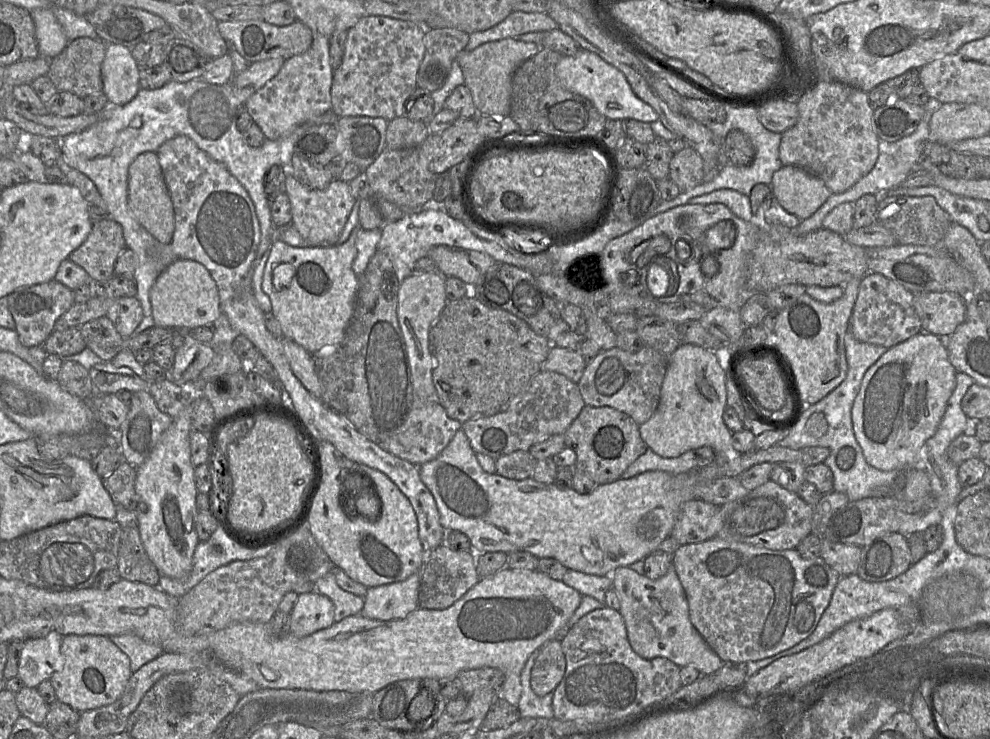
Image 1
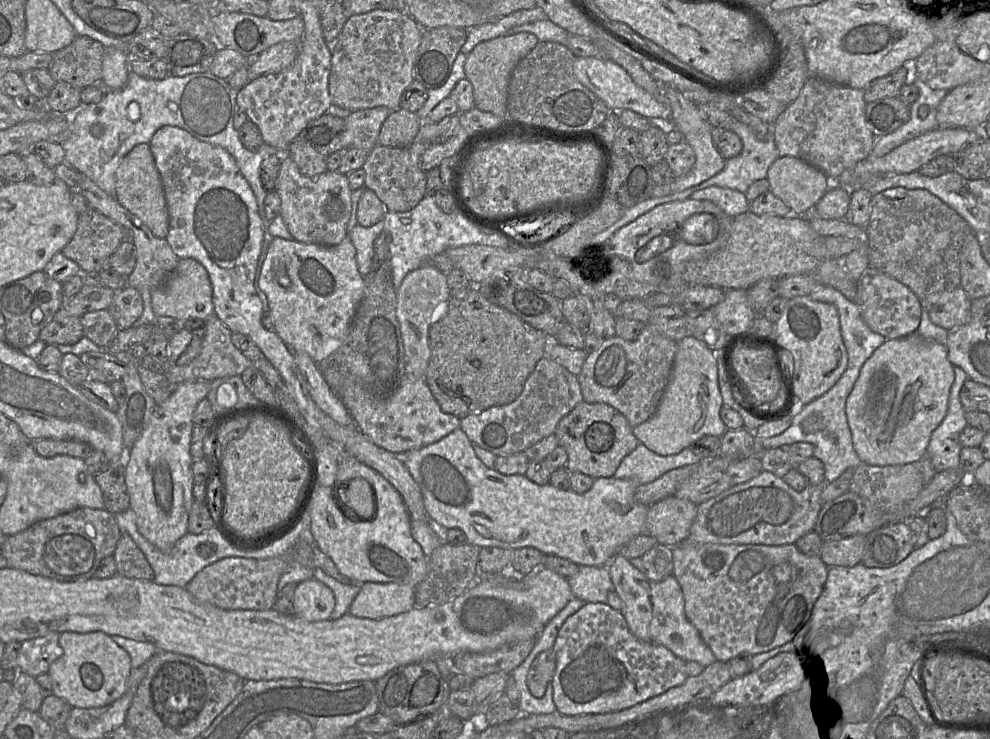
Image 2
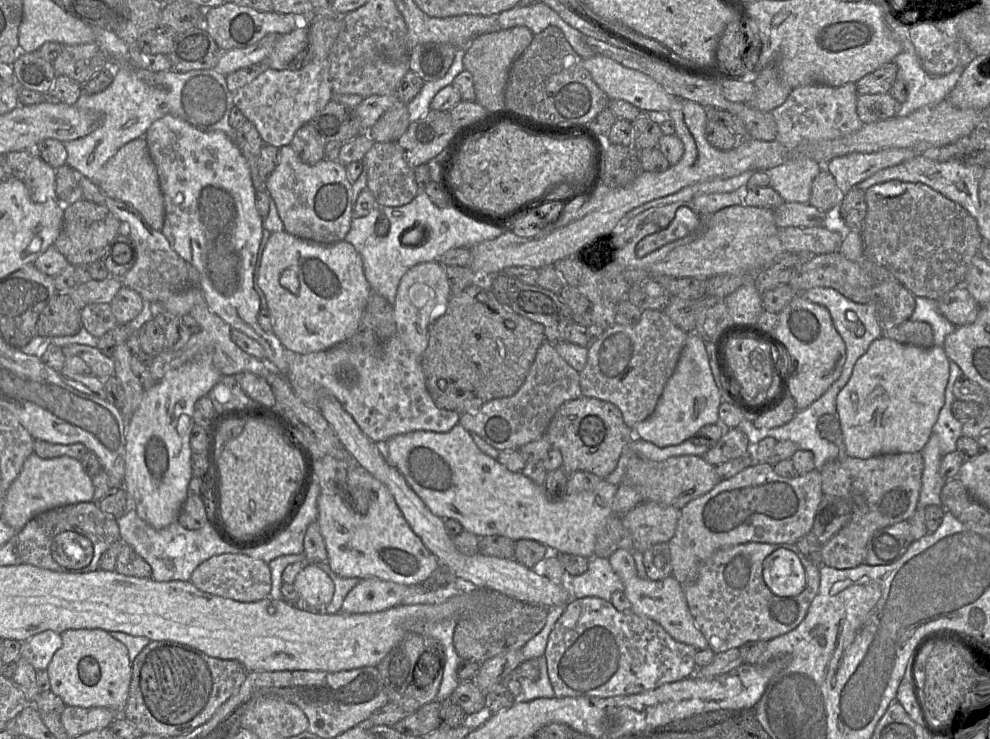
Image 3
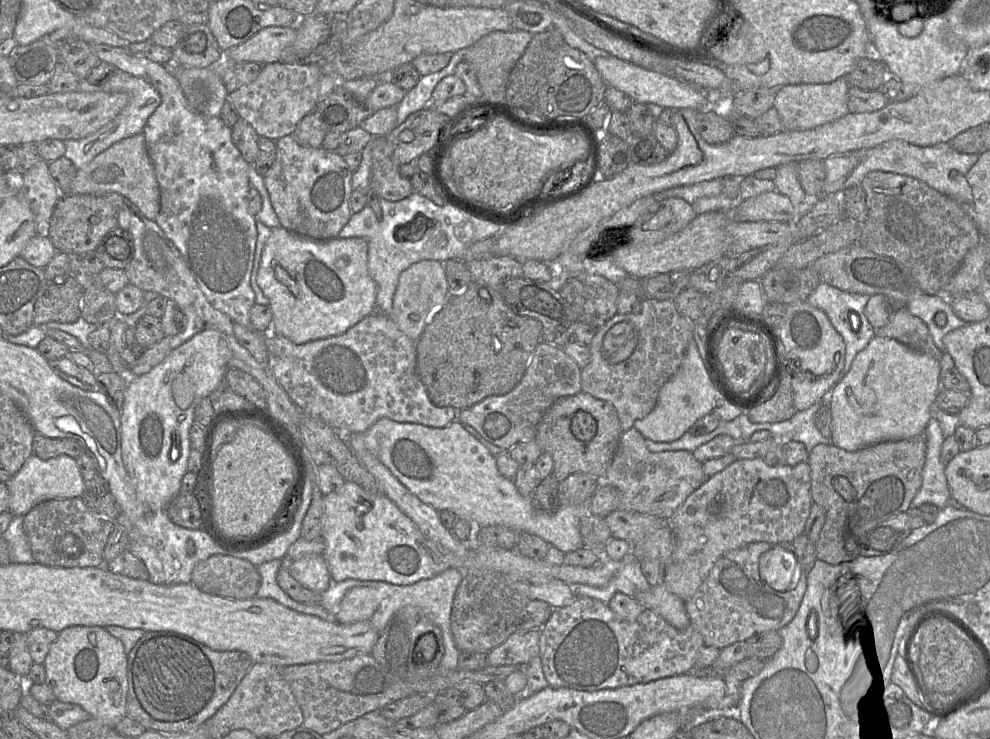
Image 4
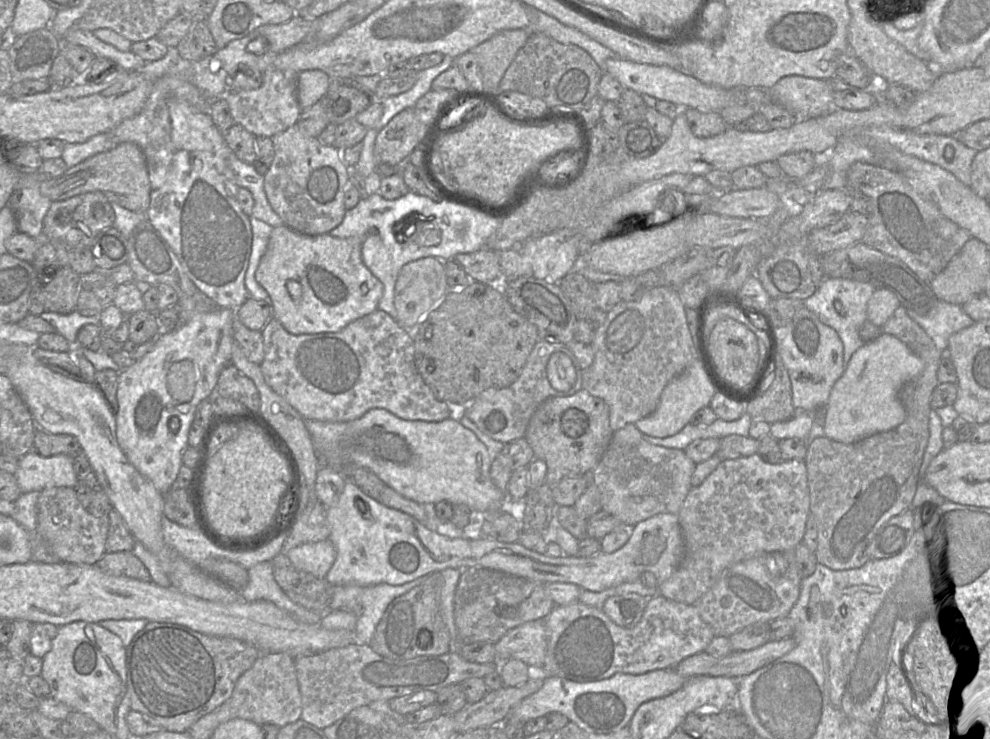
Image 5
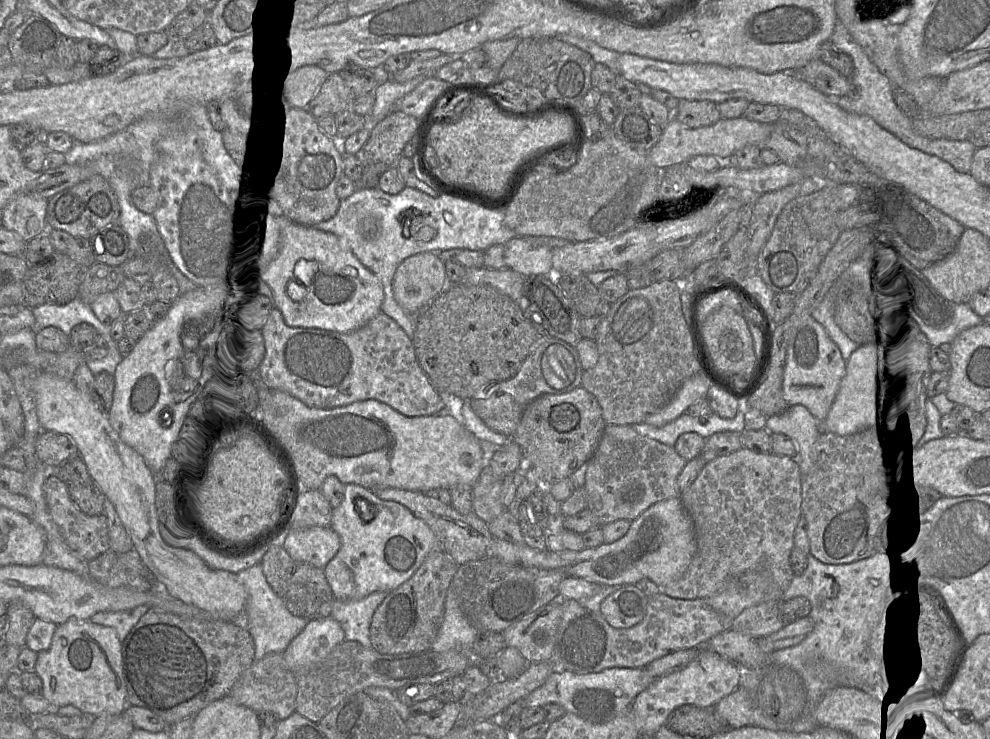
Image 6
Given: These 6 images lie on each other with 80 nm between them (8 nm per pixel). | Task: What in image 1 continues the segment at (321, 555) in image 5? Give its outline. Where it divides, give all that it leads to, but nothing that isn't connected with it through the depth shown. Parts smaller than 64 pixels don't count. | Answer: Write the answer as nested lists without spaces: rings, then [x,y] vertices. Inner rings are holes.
[[[314,589],[298,594],[289,616],[288,632],[296,637],[305,637],[335,623],[334,604]]]

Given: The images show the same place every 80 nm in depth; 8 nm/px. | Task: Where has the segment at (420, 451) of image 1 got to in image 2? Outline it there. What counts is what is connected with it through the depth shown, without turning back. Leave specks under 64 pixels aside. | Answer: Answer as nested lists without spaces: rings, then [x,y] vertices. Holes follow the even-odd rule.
[[[405,369],[405,374],[398,384],[398,386],[388,395],[383,395],[379,393],[375,393],[368,388],[366,388],[364,385],[349,385],[346,386],[344,390],[342,390],[340,399],[343,402],[344,406],[347,408],[349,414],[354,420],[355,425],[358,427],[358,429],[365,434],[375,445],[378,447],[381,447],[387,451],[390,451],[392,453],[403,455],[409,451],[420,449],[424,446],[430,445],[432,443],[435,443],[442,439],[443,437],[447,436],[451,432],[453,432],[455,429],[457,429],[460,426],[460,418],[457,416],[454,416],[452,414],[444,413],[441,410],[441,407],[435,397],[433,396],[432,392],[430,391],[427,382],[425,379],[422,378],[416,378],[413,374],[407,373],[407,370]]]

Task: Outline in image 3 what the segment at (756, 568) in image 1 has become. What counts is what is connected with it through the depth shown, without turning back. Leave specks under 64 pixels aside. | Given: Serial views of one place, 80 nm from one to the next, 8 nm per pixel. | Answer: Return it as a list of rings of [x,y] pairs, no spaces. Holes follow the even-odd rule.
[[[749,542],[715,551],[701,564],[697,578],[684,586],[684,594],[696,626],[709,648],[718,654],[749,641],[770,641],[795,629],[806,617],[819,586],[819,566],[811,563],[796,544]]]

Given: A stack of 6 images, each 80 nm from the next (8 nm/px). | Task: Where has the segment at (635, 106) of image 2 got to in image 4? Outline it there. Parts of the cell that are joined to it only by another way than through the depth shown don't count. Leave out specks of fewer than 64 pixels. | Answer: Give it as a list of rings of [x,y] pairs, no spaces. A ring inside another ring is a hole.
[[[615,56],[598,57],[592,61],[607,86],[616,88],[632,101],[651,107],[702,110],[708,106],[707,91],[680,82],[664,74],[648,70]]]

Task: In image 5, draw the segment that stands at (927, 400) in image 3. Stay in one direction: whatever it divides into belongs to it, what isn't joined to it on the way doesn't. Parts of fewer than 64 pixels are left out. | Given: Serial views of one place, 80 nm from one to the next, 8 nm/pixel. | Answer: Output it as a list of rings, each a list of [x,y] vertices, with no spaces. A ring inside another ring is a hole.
[[[882,333],[878,338],[860,347],[851,357],[844,374],[836,381],[826,405],[825,436],[844,444],[853,444],[872,435],[887,432],[899,426],[906,418],[899,393],[902,386],[916,379],[924,369],[924,362],[905,343],[891,334]]]

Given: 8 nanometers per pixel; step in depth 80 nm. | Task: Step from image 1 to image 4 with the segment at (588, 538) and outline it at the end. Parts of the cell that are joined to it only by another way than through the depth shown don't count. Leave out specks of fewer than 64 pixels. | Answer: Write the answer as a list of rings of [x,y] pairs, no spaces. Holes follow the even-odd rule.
[[[381,418],[362,434],[343,435],[347,435],[344,437],[349,447],[353,437],[361,438],[365,449],[377,457],[411,493],[437,511],[449,510],[458,518],[470,521],[476,528],[504,525],[518,533],[534,534],[564,553],[584,546],[579,523],[584,515],[589,514],[588,500],[577,505],[558,505],[553,511],[540,510],[531,497],[524,497],[518,492],[513,479],[507,479],[499,473],[495,456],[472,436],[459,420],[454,420],[443,428],[433,428]]]

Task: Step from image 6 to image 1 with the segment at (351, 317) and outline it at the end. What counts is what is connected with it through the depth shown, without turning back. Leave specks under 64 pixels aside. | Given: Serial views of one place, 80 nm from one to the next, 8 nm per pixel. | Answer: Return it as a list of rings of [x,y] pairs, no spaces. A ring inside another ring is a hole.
[[[357,226],[343,244],[318,247],[290,246],[282,240],[273,242],[265,266],[262,290],[269,297],[272,311],[282,330],[282,336],[303,347],[312,357],[328,357],[340,346],[353,315],[359,278],[352,269],[357,255],[355,245]]]

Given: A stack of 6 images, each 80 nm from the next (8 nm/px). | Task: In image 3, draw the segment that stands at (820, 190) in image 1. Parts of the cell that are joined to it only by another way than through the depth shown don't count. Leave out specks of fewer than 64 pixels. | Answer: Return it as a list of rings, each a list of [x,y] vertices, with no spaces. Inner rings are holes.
[[[793,157],[769,169],[769,186],[785,202],[809,203],[812,183],[821,164],[808,157]]]

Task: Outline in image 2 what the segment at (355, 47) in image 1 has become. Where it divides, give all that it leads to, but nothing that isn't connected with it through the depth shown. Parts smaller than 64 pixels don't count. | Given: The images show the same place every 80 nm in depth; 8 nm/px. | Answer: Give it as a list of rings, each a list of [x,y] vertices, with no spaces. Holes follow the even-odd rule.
[[[397,9],[373,10],[347,18],[341,34],[334,44],[329,93],[333,105],[354,112],[375,107],[386,107],[391,111],[400,108],[403,91],[414,80],[413,68],[423,28],[407,12]]]

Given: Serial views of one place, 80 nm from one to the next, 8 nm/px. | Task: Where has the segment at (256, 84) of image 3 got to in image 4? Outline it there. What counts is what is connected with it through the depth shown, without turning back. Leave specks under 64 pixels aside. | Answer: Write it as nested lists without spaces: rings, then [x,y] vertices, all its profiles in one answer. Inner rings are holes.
[[[272,62],[262,65],[259,76],[250,84],[229,93],[240,119],[249,123],[260,137],[276,141],[292,135],[298,123],[314,112],[320,99],[323,66],[318,63]]]

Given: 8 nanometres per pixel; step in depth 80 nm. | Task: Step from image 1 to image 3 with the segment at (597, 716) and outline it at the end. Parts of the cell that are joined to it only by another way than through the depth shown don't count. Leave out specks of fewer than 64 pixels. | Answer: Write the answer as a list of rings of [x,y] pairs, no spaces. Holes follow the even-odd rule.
[[[597,597],[570,598],[570,602],[549,635],[544,657],[548,678],[557,698],[609,698],[638,694],[692,676],[698,650],[673,639],[657,622],[632,611],[620,612]]]

